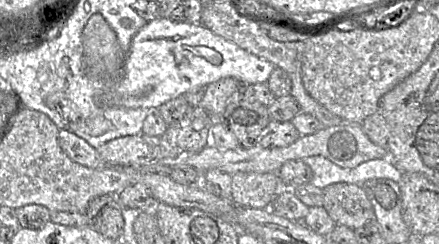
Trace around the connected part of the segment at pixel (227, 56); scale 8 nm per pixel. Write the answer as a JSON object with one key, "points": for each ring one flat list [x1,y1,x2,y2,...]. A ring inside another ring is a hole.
{"points":[[157,18,133,37,120,80,99,95,99,105,130,109,158,109,165,102,223,78,251,85,267,83,276,66,214,34,202,24]]}

